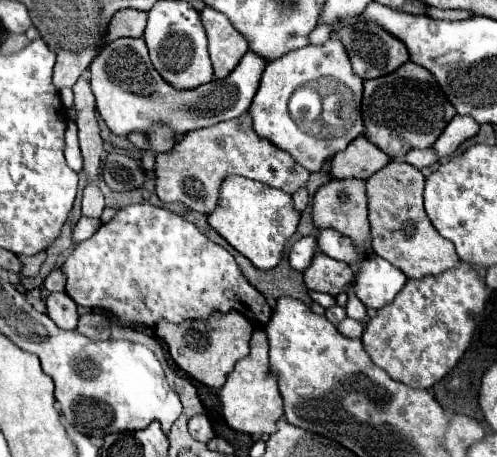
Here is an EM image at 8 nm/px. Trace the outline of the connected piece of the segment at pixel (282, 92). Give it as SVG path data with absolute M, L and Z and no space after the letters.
M330 38L326 44L322 46L304 46L298 50L290 50L288 54L276 58L274 62L268 62L260 80L260 88L252 100L250 106L250 116L252 116L252 128L260 138L266 138L268 142L272 142L274 146L278 146L280 150L288 152L300 166L304 166L310 172L318 172L322 168L322 164L332 158L336 152L344 150L356 136L364 134L364 122L362 116L356 118L356 122L352 124L352 128L348 128L340 138L332 138L332 140L318 140L310 134L306 134L304 130L298 128L298 124L290 118L288 112L288 100L294 94L292 90L314 82L318 78L336 78L338 82L342 82L344 86L348 86L352 90L354 96L354 108L360 106L360 98L362 98L362 80L358 76L354 76L352 66L350 66L350 58L346 56L346 50L342 48L342 42L336 38Z

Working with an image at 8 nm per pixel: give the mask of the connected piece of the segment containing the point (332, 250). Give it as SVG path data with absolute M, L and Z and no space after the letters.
M320 230L318 234L318 248L334 258L334 260L340 260L340 262L346 262L348 266L354 266L358 262L358 252L352 244L350 238L346 236L340 236L340 232L334 232L334 230Z

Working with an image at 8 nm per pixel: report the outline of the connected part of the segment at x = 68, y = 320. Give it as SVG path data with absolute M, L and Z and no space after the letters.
M64 292L50 294L46 298L46 306L48 306L48 312L46 314L56 322L58 328L76 330L76 326L78 326L76 302L68 294L64 294Z

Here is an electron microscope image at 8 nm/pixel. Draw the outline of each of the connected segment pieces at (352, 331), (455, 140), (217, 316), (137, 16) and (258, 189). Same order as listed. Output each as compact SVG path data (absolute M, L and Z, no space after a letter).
M344 318L336 328L338 328L338 332L340 332L342 336L346 336L346 338L360 338L360 336L362 336L362 330L364 330L364 326L358 324L358 322L352 320L352 318Z
M454 116L454 120L446 126L442 136L434 142L434 152L438 158L450 156L464 140L476 136L480 126L470 116Z
M214 312L208 320L186 320L180 326L160 320L160 324L156 326L156 336L166 342L172 360L188 376L216 390L224 386L226 376L234 370L234 364L250 352L252 332L254 326L250 326L250 322L238 312L228 312L228 314Z
M134 8L118 10L110 20L108 34L106 34L104 42L112 42L112 40L122 38L122 36L140 38L144 28L146 28L146 20L148 20L146 12L140 12L140 10L134 10Z
M230 176L224 180L218 208L208 216L208 224L258 270L270 270L278 266L286 242L296 232L298 222L300 214L296 214L290 194L256 180L246 180L242 176Z

